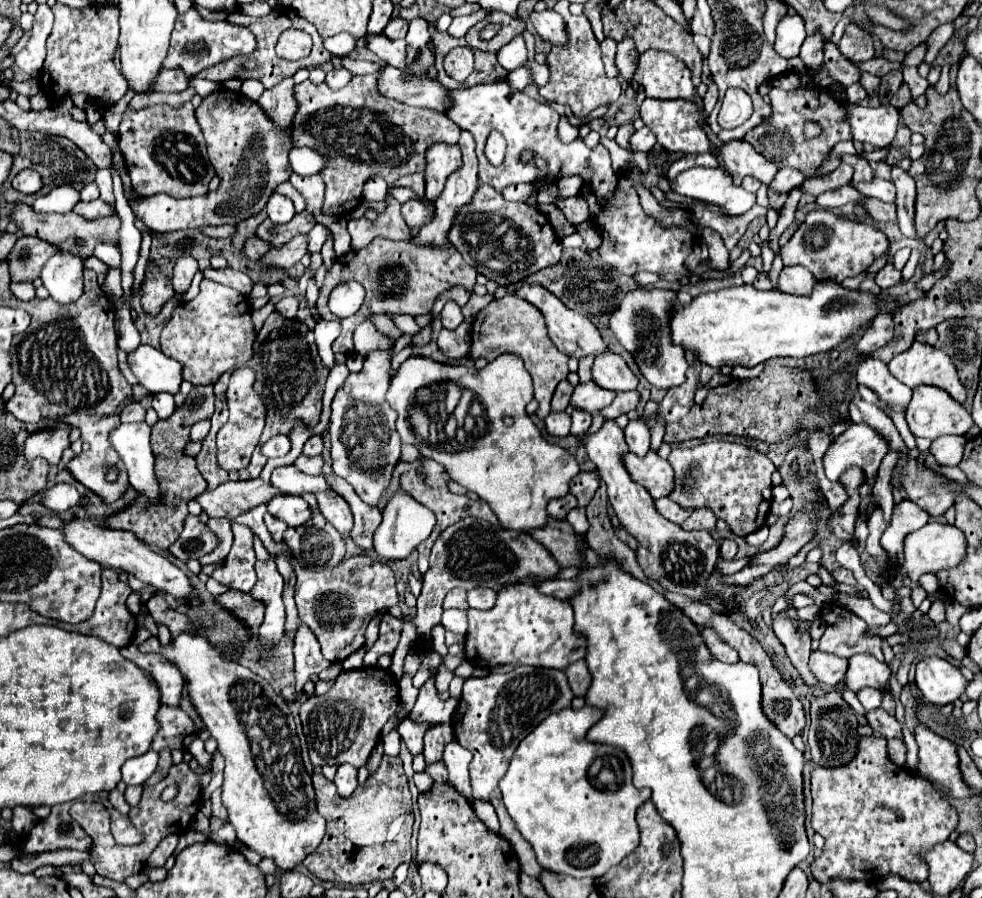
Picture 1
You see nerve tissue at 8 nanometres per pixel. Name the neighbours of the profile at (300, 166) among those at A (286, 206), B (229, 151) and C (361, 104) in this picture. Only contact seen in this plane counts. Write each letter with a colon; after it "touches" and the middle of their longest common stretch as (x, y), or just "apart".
A: apart
B: touches (288, 160)
C: touches (315, 151)

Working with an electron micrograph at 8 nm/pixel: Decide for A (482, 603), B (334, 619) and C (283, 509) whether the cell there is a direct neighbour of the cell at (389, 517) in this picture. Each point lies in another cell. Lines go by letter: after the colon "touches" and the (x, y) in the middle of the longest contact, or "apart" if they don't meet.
A: apart
B: touches (378, 556)
C: apart

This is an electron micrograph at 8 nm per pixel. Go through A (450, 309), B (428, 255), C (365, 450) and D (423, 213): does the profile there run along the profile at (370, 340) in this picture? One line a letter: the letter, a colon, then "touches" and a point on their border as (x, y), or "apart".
A: apart
B: touches (359, 323)
C: touches (379, 348)
D: apart

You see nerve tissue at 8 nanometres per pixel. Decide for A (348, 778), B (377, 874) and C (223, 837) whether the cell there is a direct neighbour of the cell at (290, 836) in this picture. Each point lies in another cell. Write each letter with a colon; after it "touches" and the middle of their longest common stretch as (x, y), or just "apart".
A: apart
B: touches (319, 815)
C: touches (233, 828)

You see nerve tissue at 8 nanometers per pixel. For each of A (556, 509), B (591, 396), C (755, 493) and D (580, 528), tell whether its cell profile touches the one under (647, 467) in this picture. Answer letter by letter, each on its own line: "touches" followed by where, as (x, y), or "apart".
A: apart
B: apart
C: touches (674, 476)
D: apart

